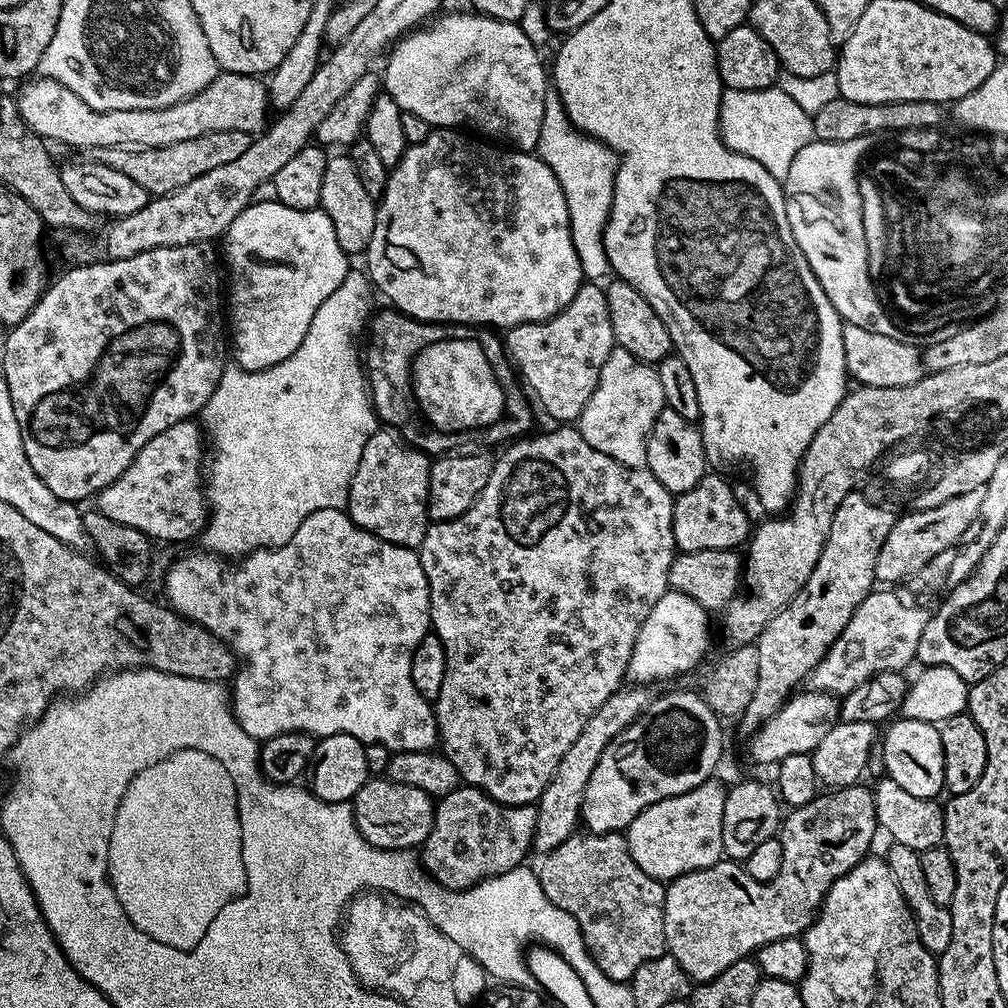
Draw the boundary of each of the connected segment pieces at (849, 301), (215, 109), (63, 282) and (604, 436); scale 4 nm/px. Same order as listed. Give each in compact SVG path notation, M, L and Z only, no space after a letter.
M863 136L850 142L813 139L812 143L802 146L794 162L790 162L790 170L782 177L786 218L790 222L794 242L798 242L798 250L802 250L810 270L818 278L840 319L862 326L862 330L900 336L900 327L885 312L872 275L868 273L858 169L864 153L873 143L873 137Z
M221 71L214 82L210 82L210 86L198 94L165 108L146 110L95 112L86 106L86 102L82 102L82 98L78 98L78 94L74 94L74 90L62 86L62 82L47 78L29 79L19 88L20 93L15 93L14 99L22 118L26 118L26 126L43 136L45 141L57 140L72 148L161 148L211 132L242 130L259 134L270 120L270 101L265 81L260 76L247 76L241 72Z
M205 242L155 248L125 260L102 260L72 266L69 272L62 273L53 284L51 281L45 287L40 301L33 306L30 314L26 314L26 318L22 318L22 322L11 325L6 338L6 358L2 362L2 371L6 374L6 386L10 386L14 418L18 418L26 458L30 458L30 466L34 466L34 474L38 474L38 478L42 478L42 482L54 490L58 499L81 502L87 496L95 497L103 488L110 486L110 482L114 482L114 478L118 478L122 470L130 466L130 462L134 462L138 450L142 450L142 446L146 446L154 434L162 434L162 430L195 417L210 394L214 394L226 367L224 356L226 360L230 348L226 343L226 308L222 303L222 264L217 249L215 252L212 247L211 243Z
M616 346L606 358L594 394L582 410L578 431L583 440L594 446L594 450L628 468L643 468L646 465L648 435L665 407L662 382L658 382L655 367Z

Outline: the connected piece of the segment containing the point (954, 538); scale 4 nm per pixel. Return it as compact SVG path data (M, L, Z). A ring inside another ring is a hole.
M983 488L967 491L933 509L908 510L905 516L901 515L890 534L886 534L882 550L878 550L877 581L884 586L896 586L899 580L907 581L914 573L926 567L930 558L937 557L942 550L958 543L970 522L977 517L983 493Z

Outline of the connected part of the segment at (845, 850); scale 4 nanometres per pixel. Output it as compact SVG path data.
M857 782L851 784L848 788L834 788L824 790L813 797L812 800L804 805L798 805L791 809L790 814L786 816L786 831L783 833L784 857L782 858L782 870L778 870L778 874L770 882L763 884L754 878L750 878L750 874L746 874L743 863L721 858L714 866L706 866L702 870L694 870L690 874L682 874L677 880L671 881L664 889L664 947L667 955L673 956L681 966L685 974L688 975L692 982L703 982L705 980L713 980L718 978L718 974L722 974L722 970L726 970L726 966L734 966L734 962L751 957L756 949L761 948L766 942L778 942L778 938L790 938L791 936L803 937L804 931L811 926L812 921L816 918L816 913L820 911L820 904L824 901L825 894L830 890L830 886L834 886L834 882L838 878L842 878L842 874L846 874L857 862L869 855L872 839L878 835L878 825L875 816L875 798L871 787L863 788L863 783Z

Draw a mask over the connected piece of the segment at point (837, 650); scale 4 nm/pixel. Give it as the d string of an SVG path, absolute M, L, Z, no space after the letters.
M873 590L854 610L850 622L846 622L846 630L838 634L834 646L830 646L822 662L818 662L810 677L811 687L815 691L843 698L871 676L900 672L908 663L913 663L918 638L922 638L922 630L926 630L930 612L923 608L923 603L912 600L903 600L896 590Z

